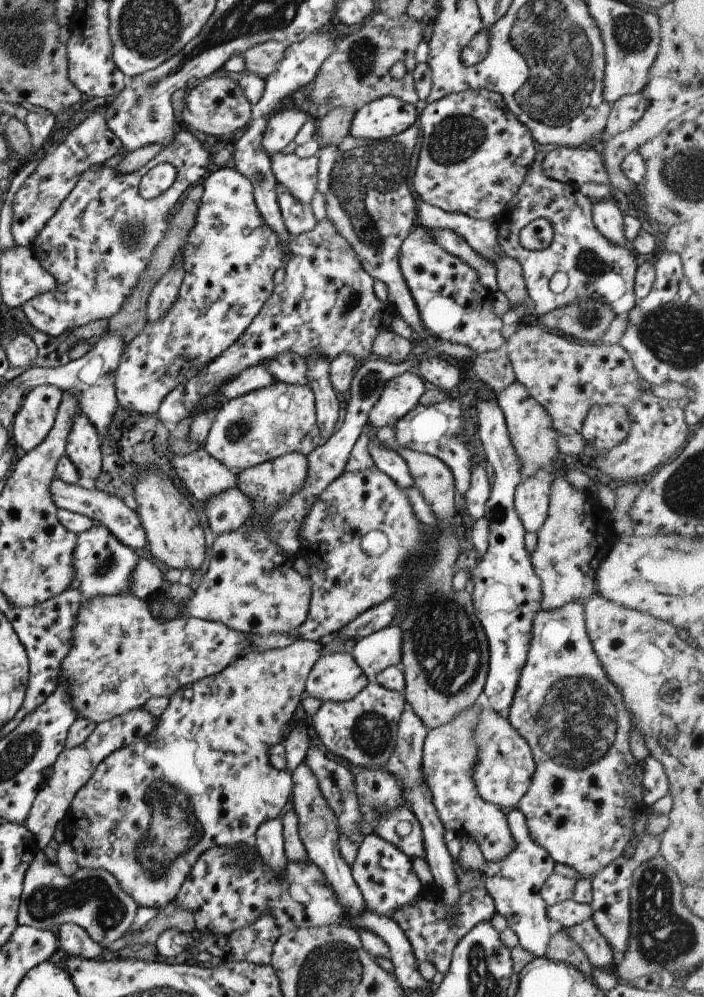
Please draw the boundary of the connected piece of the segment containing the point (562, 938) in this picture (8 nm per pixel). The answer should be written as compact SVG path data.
M559 927L554 928L554 933L550 936L550 942L546 950L546 957L553 960L564 961L572 966L576 966L586 978L592 977L591 962L584 950Z

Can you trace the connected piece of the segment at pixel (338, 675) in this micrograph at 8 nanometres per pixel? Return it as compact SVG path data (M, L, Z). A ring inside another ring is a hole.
M351 653L321 654L306 679L305 691L323 702L344 702L356 698L368 684L368 676Z

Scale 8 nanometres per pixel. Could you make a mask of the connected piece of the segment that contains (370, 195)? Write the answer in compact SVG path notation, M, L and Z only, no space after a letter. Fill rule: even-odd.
M412 124L408 130L387 139L369 141L348 134L336 144L328 142L326 146L320 148L321 152L318 155L317 192L326 198L328 220L352 245L363 269L373 280L382 280L388 286L388 303L395 307L396 314L402 316L416 334L422 334L423 338L428 339L430 335L425 332L420 322L416 301L400 270L400 251L403 242L415 228L414 222L417 222L416 198L408 188L408 174L410 174L410 158L418 144L418 136L420 136L418 125Z

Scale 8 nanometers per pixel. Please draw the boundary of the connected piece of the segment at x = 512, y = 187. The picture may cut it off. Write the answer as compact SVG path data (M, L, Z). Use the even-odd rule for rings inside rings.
M480 88L478 90L465 90L458 94L452 93L448 96L444 96L436 102L422 104L419 108L420 126L422 128L422 145L419 153L418 166L414 170L412 184L414 184L414 190L416 190L418 196L422 198L424 202L437 206L442 210L450 213L462 213L476 219L491 219L494 220L496 214L504 212L507 204L516 196L521 184L525 182L525 176L528 174L528 168L532 166L534 158L539 146L536 144L532 134L528 130L527 126L524 126L514 113L506 106L504 99L500 94L492 92L492 90L486 90L486 88Z

